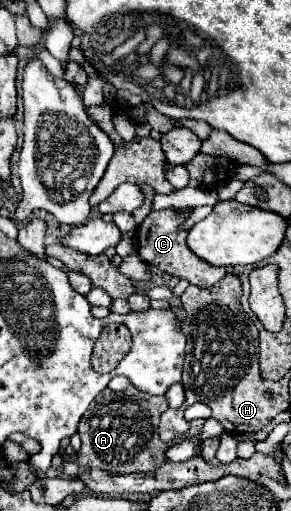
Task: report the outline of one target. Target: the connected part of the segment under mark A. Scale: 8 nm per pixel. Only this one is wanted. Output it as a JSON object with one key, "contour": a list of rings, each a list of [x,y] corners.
{"contour":[[[134,386],[124,392],[106,388],[96,396],[78,424],[78,434],[82,438],[82,446],[76,454],[78,464],[84,468],[100,468],[112,474],[154,472],[166,462],[166,444],[158,438],[158,420],[166,408],[166,396],[152,396]]]}

